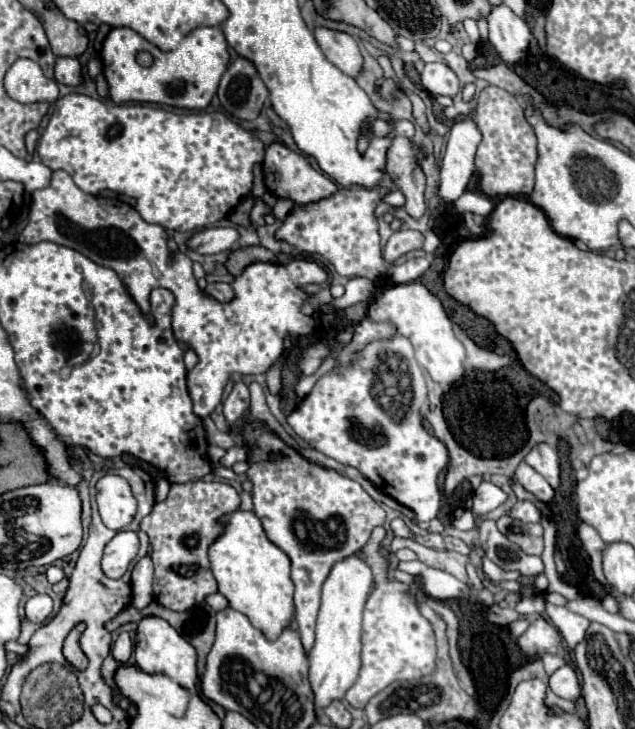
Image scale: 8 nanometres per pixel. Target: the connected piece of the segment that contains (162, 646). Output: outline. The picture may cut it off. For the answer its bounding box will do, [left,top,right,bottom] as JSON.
[134,615,198,691]

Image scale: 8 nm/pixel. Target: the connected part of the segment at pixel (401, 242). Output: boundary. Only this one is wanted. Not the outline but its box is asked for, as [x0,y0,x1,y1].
[384,229,424,263]

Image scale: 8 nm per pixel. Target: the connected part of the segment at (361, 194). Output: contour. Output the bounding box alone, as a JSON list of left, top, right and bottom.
[276,189,388,281]

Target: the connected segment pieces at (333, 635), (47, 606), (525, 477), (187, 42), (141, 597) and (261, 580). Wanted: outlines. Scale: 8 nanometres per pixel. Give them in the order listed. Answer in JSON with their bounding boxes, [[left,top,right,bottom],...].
[[310,555,372,709],[26,595,52,625],[514,461,554,503],[102,27,230,109],[132,557,152,609],[210,511,294,641]]

